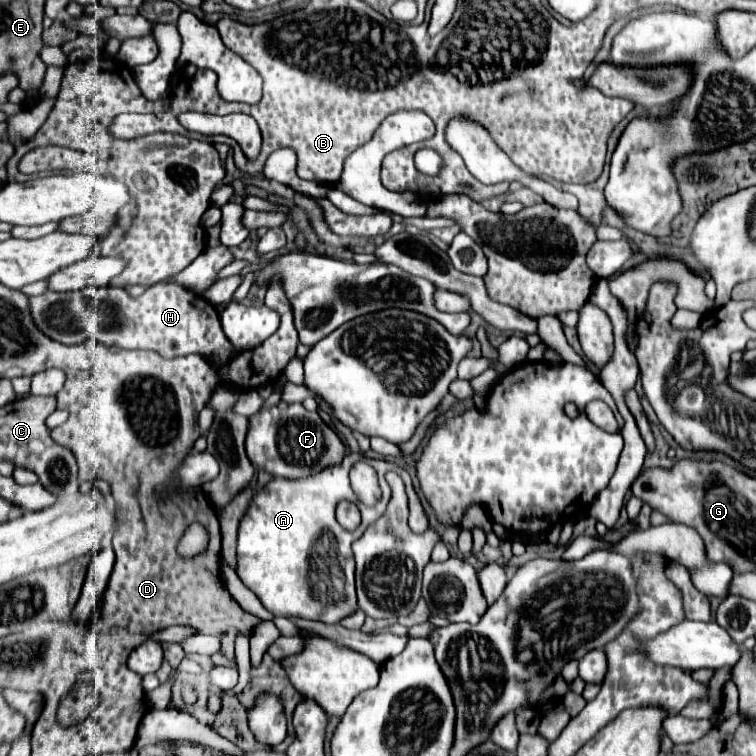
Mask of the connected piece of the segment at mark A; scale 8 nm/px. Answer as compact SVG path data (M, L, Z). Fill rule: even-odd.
M348 453L340 465L332 465L306 479L272 479L252 497L238 527L236 573L268 611L272 611L276 617L290 615L324 623L338 623L340 619L354 613L356 589L352 543L386 511L390 501L390 487L384 481L386 471L396 471L402 477L410 501L408 525L414 533L424 533L428 529L428 517L412 487L408 471L396 463L370 459L362 453ZM356 461L368 461L378 473L382 497L372 507L360 503L350 487L348 471ZM340 499L348 499L360 507L362 523L354 533L340 529L336 523L334 509Z

